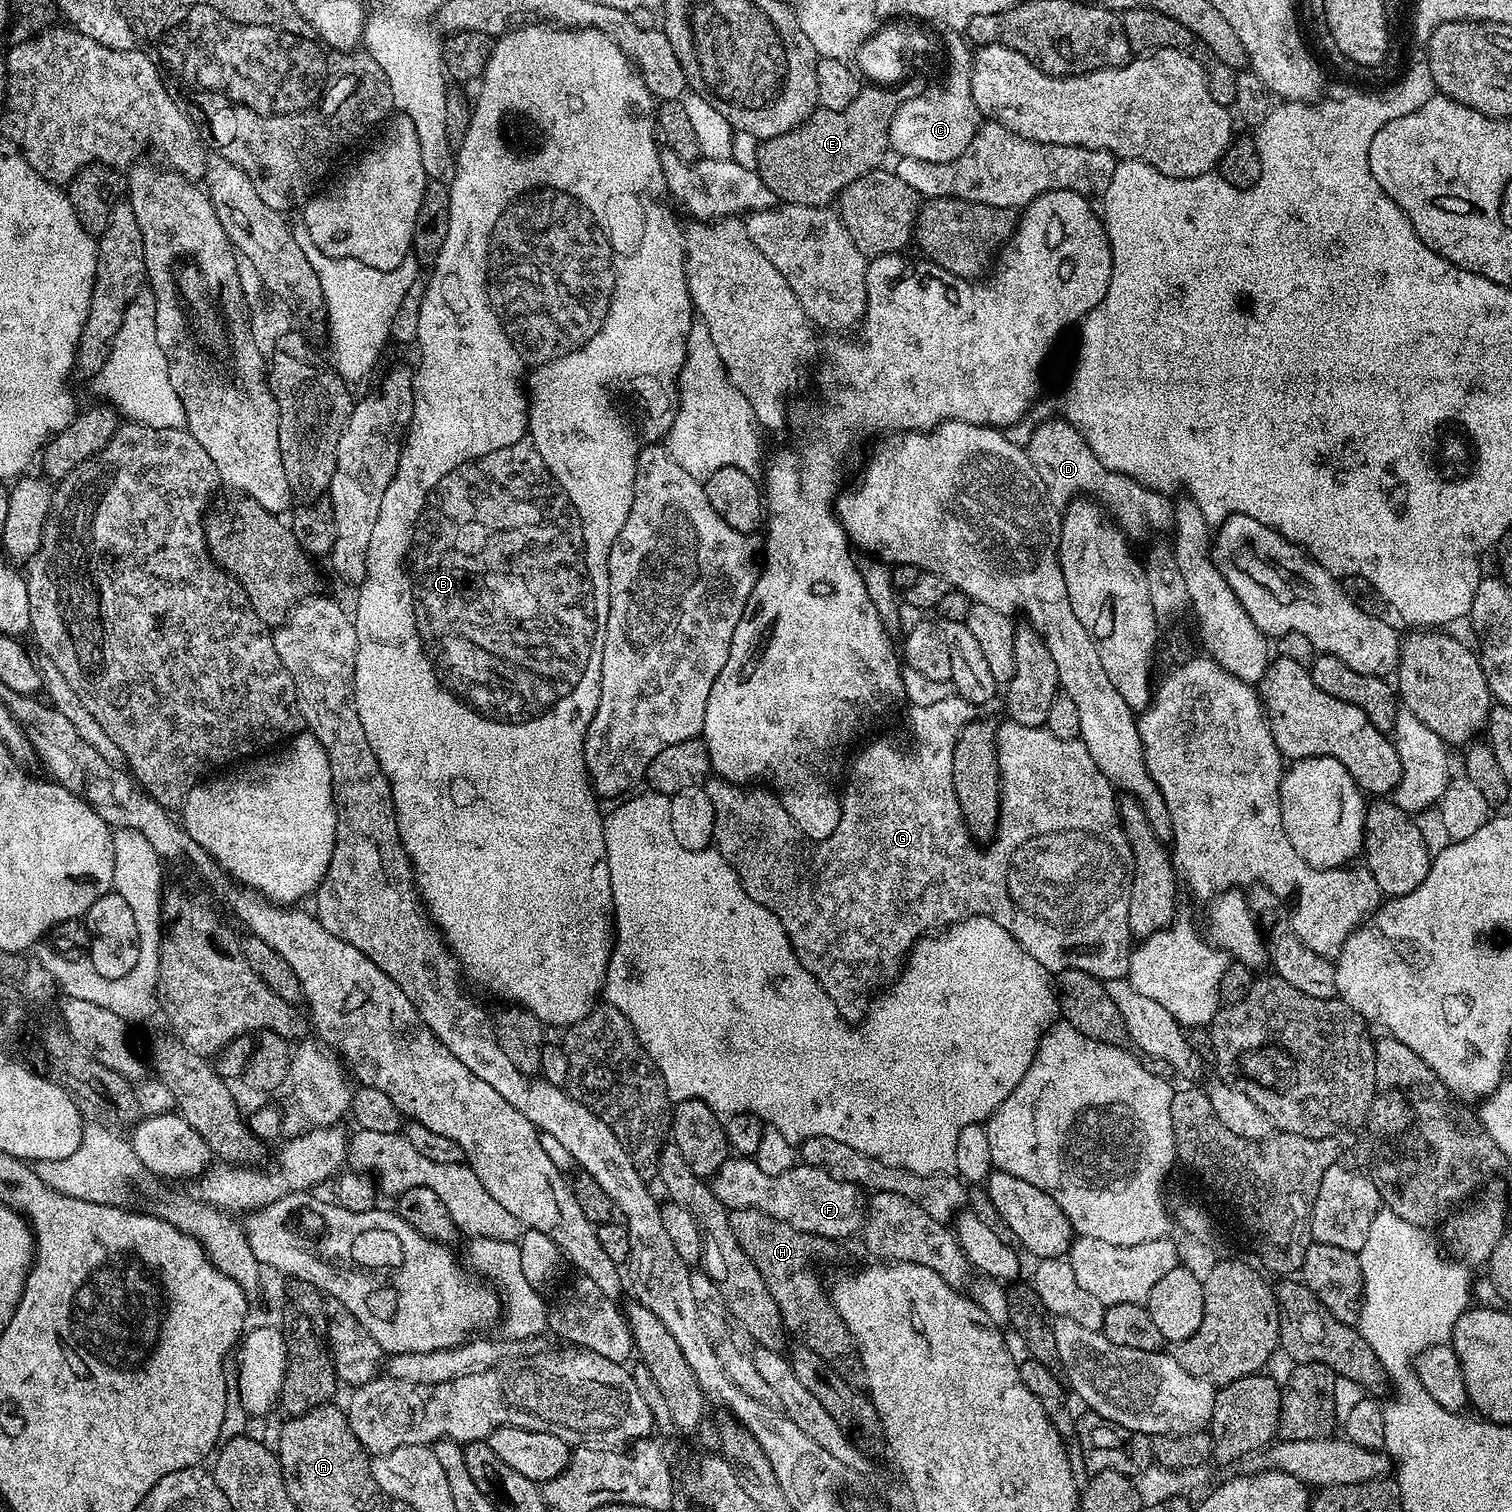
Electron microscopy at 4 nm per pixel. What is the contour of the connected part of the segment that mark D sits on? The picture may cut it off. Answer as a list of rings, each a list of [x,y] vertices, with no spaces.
[[[1057,418],[1049,424],[1038,425],[1032,432],[1032,441],[1026,444],[1026,451],[1034,470],[1038,470],[1038,478],[1046,485],[1046,494],[1052,504],[1067,506],[1077,498],[1095,500],[1129,538],[1164,532],[1167,528],[1169,531],[1173,527],[1176,518],[1173,501],[1165,493],[1150,490],[1126,474],[1106,470],[1082,434],[1078,434],[1067,420]]]

